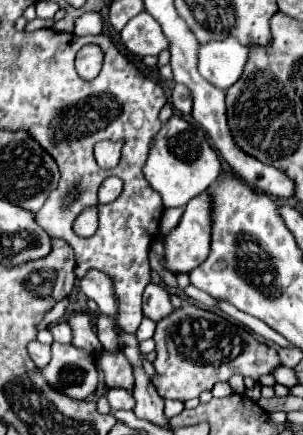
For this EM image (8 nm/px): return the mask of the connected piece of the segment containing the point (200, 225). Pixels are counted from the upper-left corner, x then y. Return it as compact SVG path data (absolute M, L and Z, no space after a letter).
M206 190L186 204L180 224L164 238L164 242L166 242L166 254L164 254L166 270L190 272L194 266L202 264L210 252L210 236L212 236L212 192Z

